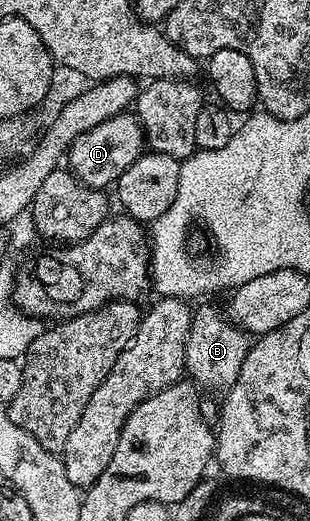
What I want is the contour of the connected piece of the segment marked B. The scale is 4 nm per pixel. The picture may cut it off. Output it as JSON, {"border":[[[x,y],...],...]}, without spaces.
{"border":[[[217,306],[196,307],[193,310],[191,328],[187,332],[185,345],[186,375],[202,391],[228,392],[239,376],[239,368],[243,368],[243,360],[247,356],[250,345],[250,335],[234,324],[222,307],[221,310]]]}

